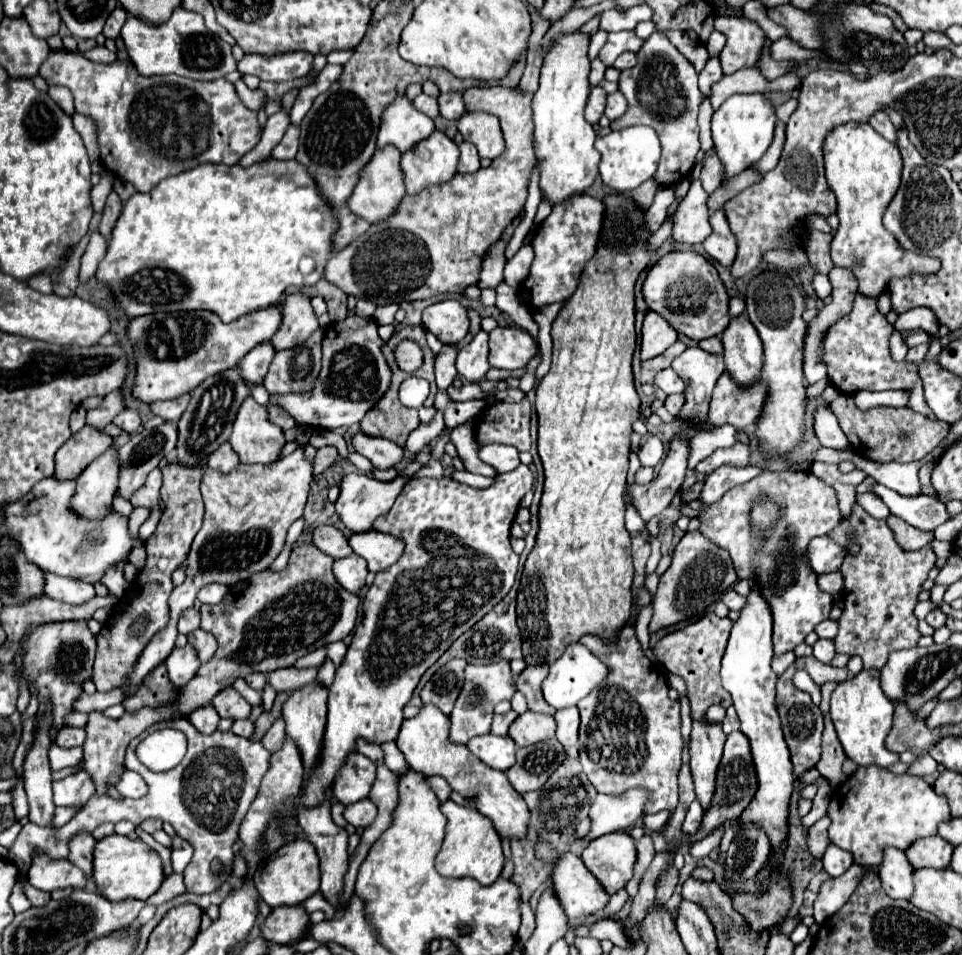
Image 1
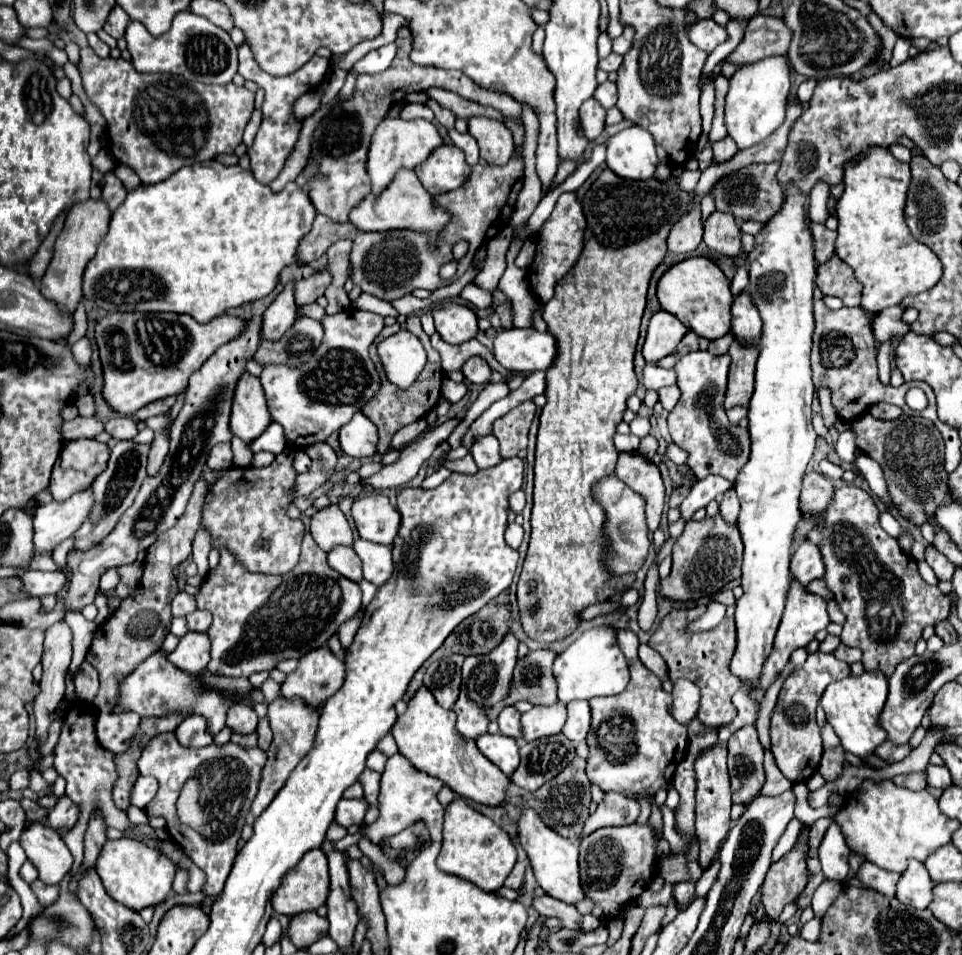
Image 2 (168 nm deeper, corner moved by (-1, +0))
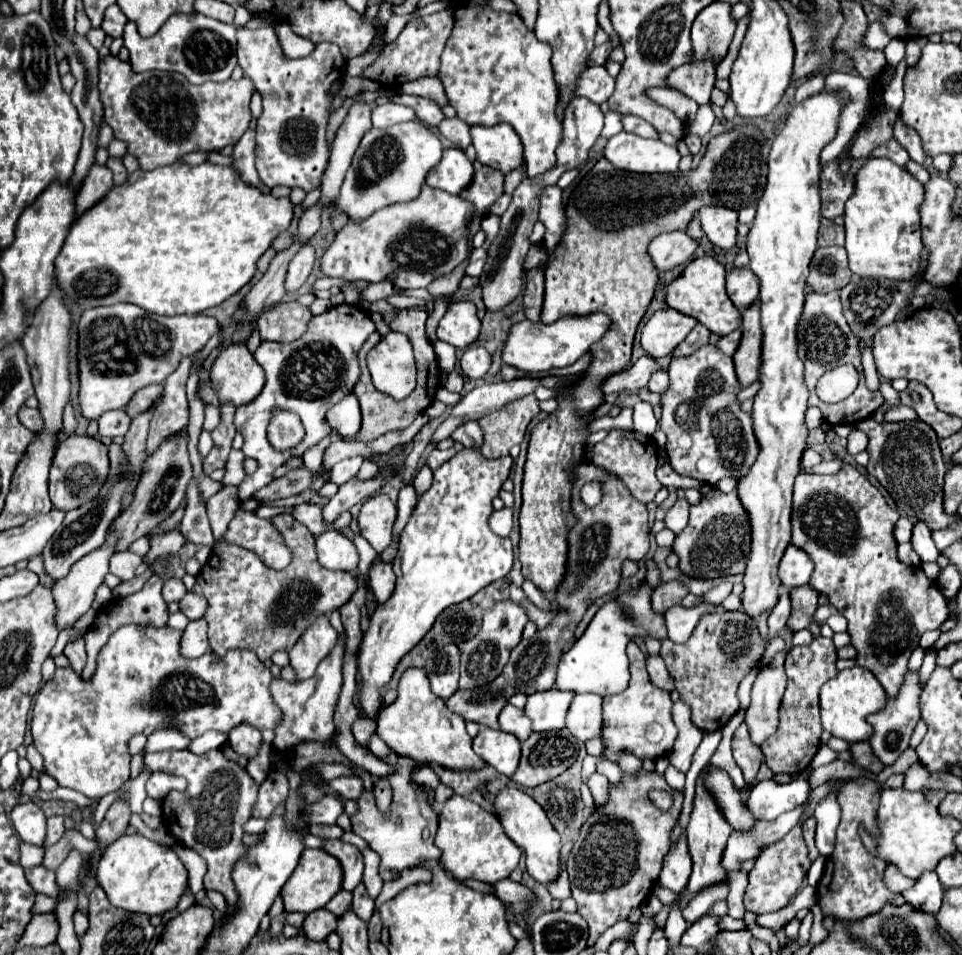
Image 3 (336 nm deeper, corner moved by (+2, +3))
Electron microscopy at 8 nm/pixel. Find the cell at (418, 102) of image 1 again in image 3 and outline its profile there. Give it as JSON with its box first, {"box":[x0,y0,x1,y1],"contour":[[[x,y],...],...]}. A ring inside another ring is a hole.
{"box":[373,103,415,129],"contour":[[[385,103],[373,109],[373,127],[385,129],[391,127],[395,123],[403,123],[403,121],[413,121],[415,113],[413,109],[405,107],[405,105],[395,105],[395,103]]]}

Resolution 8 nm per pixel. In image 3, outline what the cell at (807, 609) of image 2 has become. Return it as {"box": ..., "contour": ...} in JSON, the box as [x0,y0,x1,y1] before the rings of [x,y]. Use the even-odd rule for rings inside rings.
{"box":[745,649,789,745],"contour":[[[789,649],[775,655],[775,659],[757,675],[751,693],[751,705],[747,709],[745,723],[751,733],[751,741],[761,745],[777,731],[777,709],[787,685],[783,661]]]}

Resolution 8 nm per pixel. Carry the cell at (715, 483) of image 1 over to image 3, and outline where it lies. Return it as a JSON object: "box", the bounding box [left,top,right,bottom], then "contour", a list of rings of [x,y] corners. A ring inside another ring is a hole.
{"box":[663,497,689,535],"contour":[[[681,497],[681,499],[677,499],[677,503],[667,511],[663,523],[665,523],[667,529],[671,529],[675,535],[679,535],[679,533],[685,529],[687,519],[689,519],[689,503],[687,503],[685,497]]]}

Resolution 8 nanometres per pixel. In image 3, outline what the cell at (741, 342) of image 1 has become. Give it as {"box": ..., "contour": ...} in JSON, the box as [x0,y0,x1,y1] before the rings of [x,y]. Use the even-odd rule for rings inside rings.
{"box":[727,267,759,311],"contour":[[[749,267],[731,269],[727,273],[727,295],[739,311],[745,311],[759,297],[759,279],[751,275]]]}

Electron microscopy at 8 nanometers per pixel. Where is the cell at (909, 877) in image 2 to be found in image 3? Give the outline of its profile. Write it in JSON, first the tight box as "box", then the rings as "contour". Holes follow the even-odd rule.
{"box":[903,871,945,915],"contour":[[[927,871],[925,875],[921,875],[915,883],[915,887],[903,891],[903,899],[909,901],[915,909],[937,915],[943,903],[943,893],[945,887],[939,883],[937,873],[935,871]]]}

